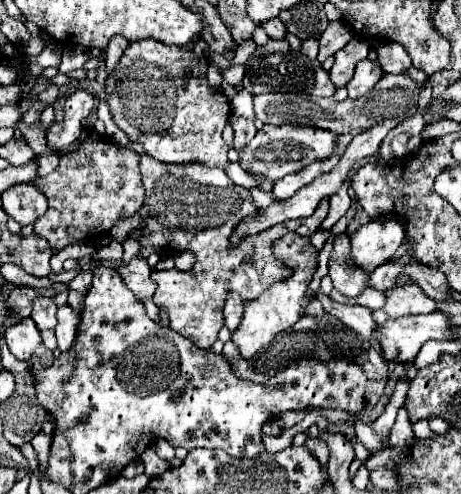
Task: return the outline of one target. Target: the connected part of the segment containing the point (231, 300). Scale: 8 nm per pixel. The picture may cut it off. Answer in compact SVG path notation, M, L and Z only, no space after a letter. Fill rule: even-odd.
M230 292L224 302L224 320L230 330L238 328L242 322L242 298L236 292Z

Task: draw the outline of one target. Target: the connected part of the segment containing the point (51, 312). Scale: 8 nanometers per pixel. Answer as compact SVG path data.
M44 296L34 298L30 318L36 322L36 326L40 330L54 328L56 326L56 306L54 306L54 302L50 298L44 298Z

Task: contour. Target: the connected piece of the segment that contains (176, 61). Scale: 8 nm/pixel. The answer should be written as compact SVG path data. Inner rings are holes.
M146 38L132 42L122 54L116 70L108 74L104 82L106 102L110 106L110 114L114 124L126 132L132 142L140 142L144 150L166 164L186 164L188 160L198 160L200 164L210 164L218 168L226 168L228 164L228 144L222 140L222 130L230 118L230 100L224 96L220 88L212 88L206 70L208 58L198 56L194 52L194 44L200 38L194 38L190 44L162 44L158 40Z

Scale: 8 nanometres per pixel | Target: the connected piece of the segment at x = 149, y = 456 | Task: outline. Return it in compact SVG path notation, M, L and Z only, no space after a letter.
M148 448L140 458L146 464L146 474L150 474L152 478L158 476L158 474L162 474L162 472L166 472L170 468L170 464L166 460L162 460L160 456L156 456L152 448Z

